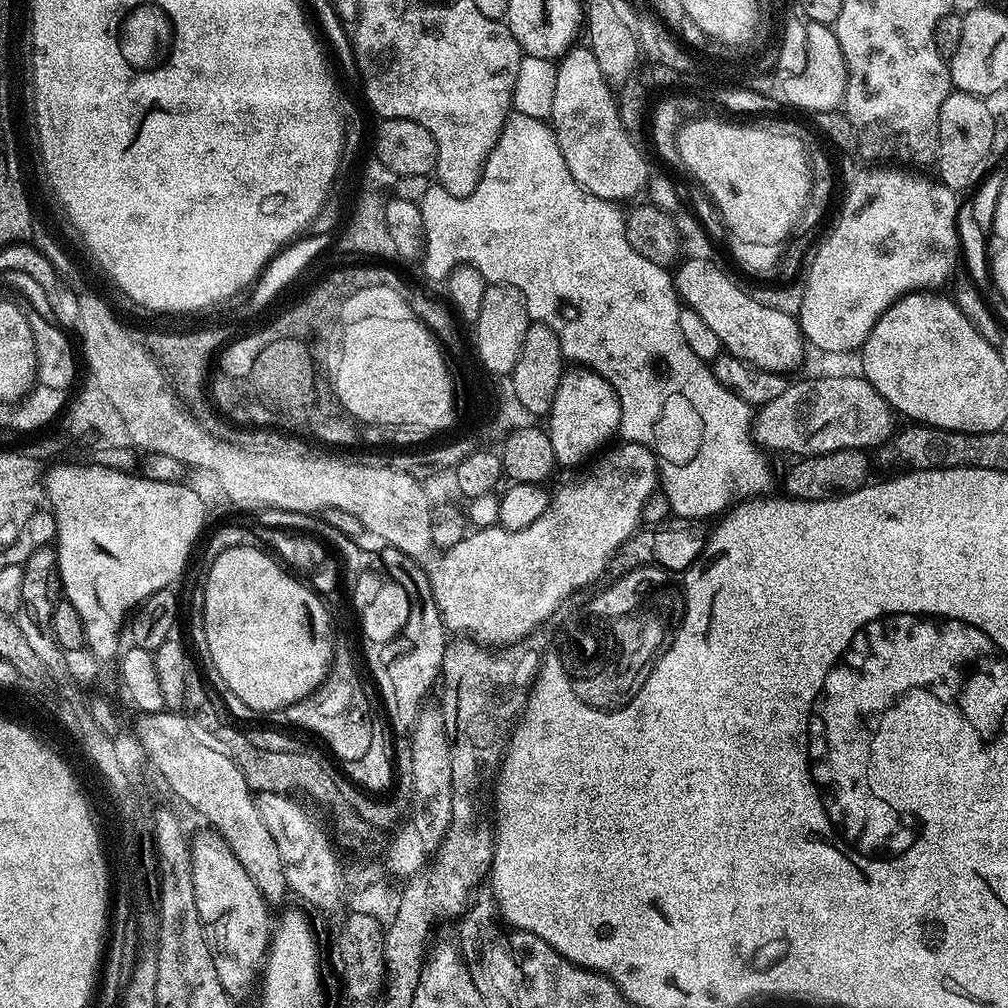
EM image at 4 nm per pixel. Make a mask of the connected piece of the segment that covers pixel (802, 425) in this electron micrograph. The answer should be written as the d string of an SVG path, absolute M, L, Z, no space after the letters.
M863 375L844 378L823 378L813 380L802 379L801 384L789 383L788 389L774 402L763 405L754 416L754 440L765 453L785 452L791 458L806 456L821 456L837 452L843 448L859 448L861 450L876 450L890 439L894 431L892 416L894 410L874 390L870 381Z

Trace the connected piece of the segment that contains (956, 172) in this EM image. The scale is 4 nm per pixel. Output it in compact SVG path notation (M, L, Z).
M955 90L948 95L946 102L942 102L938 118L938 150L934 168L940 171L940 183L957 194L975 189L989 171L988 160L993 159L992 143L996 116L988 109L988 104L987 99Z

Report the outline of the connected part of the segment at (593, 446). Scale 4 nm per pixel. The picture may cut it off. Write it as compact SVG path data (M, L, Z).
M580 370L578 374L565 373L560 380L558 394L555 395L554 406L548 415L548 436L554 448L554 456L559 467L578 466L587 463L596 453L599 453L610 441L612 436L619 433L621 424L621 403L618 402L617 392L599 373Z

